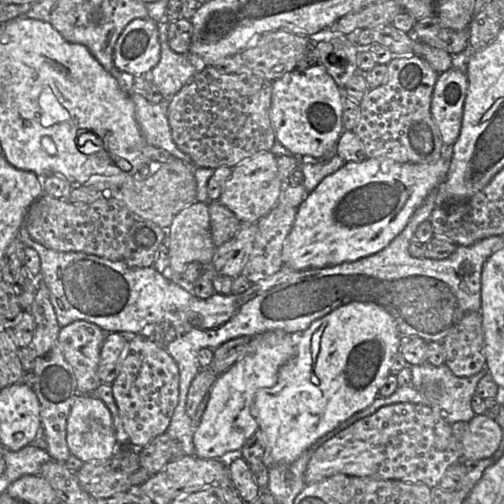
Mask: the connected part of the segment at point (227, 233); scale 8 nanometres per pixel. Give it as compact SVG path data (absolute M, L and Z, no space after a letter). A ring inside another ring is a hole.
M218 200L209 201L210 230L214 246L219 247L232 239L241 228L241 221Z

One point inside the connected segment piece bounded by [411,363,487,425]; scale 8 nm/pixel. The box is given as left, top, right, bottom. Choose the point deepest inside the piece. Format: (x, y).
(450, 396)

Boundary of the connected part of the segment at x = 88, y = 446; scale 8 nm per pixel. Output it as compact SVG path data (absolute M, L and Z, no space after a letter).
M78 394L67 419L66 441L70 453L84 463L109 459L117 449L113 418L105 403L91 394Z

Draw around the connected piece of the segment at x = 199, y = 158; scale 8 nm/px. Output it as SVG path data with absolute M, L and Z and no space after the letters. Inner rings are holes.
M208 66L199 71L168 101L168 122L173 141L191 158L195 167L201 168L232 168L246 158L270 151L276 142L270 118L271 96L272 82L259 74L248 70L223 74Z

